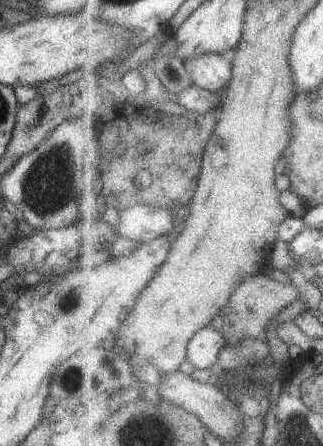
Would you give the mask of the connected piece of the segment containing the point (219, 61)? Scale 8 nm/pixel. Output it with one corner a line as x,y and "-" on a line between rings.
199,54
185,63
196,84
203,89
221,94
228,91
234,80
234,65
223,54

